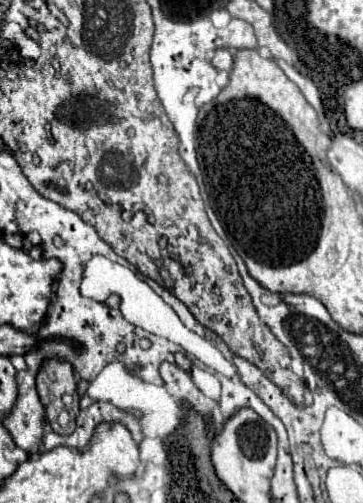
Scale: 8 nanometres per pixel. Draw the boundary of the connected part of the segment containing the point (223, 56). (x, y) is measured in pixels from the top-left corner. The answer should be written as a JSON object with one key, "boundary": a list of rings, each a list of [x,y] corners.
{"boundary":[[[218,49],[214,59],[212,59],[212,65],[220,71],[230,71],[232,65],[234,65],[234,55],[230,49]]]}

